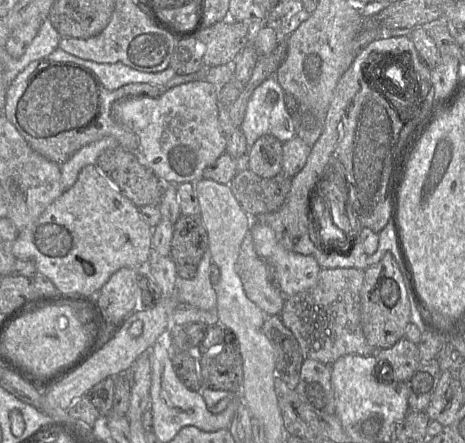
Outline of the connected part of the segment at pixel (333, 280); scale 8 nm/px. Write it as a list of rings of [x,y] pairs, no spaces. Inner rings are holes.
[[[322,268],[314,288],[285,297],[279,316],[295,336],[303,359],[332,365],[347,354],[369,356],[377,351],[368,344],[362,331],[360,290],[363,280],[363,269]]]

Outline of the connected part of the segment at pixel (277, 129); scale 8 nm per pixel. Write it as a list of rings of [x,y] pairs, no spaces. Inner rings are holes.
[[[269,77],[253,91],[240,126],[249,148],[263,135],[273,135],[282,143],[295,137],[292,116],[285,106],[285,92],[275,77]]]

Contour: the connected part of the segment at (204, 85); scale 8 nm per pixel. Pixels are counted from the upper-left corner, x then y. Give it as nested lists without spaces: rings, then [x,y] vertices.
[[[192,81],[177,85],[167,89],[158,97],[142,97],[130,98],[121,102],[121,105],[128,107],[127,125],[137,135],[139,139],[139,149],[135,152],[145,166],[147,166],[164,184],[180,184],[183,182],[195,183],[200,178],[203,178],[203,171],[208,166],[212,165],[223,153],[226,153],[226,140],[222,133],[219,124],[219,104],[217,101],[218,87],[206,81]]]

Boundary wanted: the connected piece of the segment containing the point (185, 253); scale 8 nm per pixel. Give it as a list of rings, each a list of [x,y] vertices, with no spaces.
[[[181,214],[173,224],[170,257],[176,265],[197,266],[208,249],[208,235],[200,216]]]

